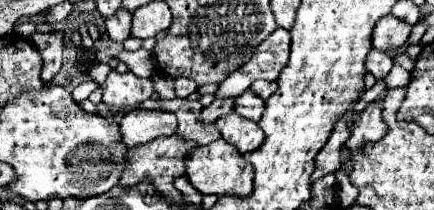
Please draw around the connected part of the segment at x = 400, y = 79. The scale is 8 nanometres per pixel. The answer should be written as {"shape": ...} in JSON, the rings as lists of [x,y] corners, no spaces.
{"shape":[[[394,65],[392,71],[388,73],[388,79],[384,79],[384,81],[386,81],[386,89],[406,87],[406,85],[408,85],[408,79],[410,79],[410,73],[404,71],[400,65]]]}

